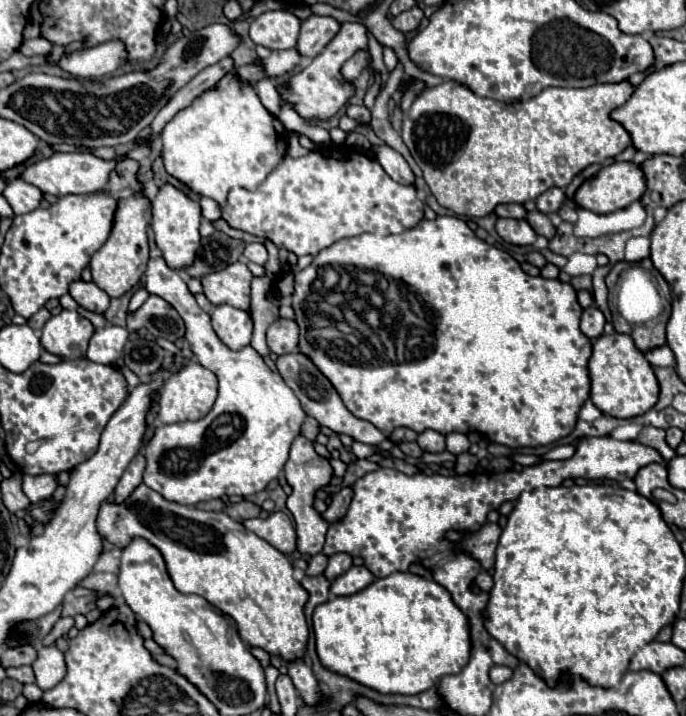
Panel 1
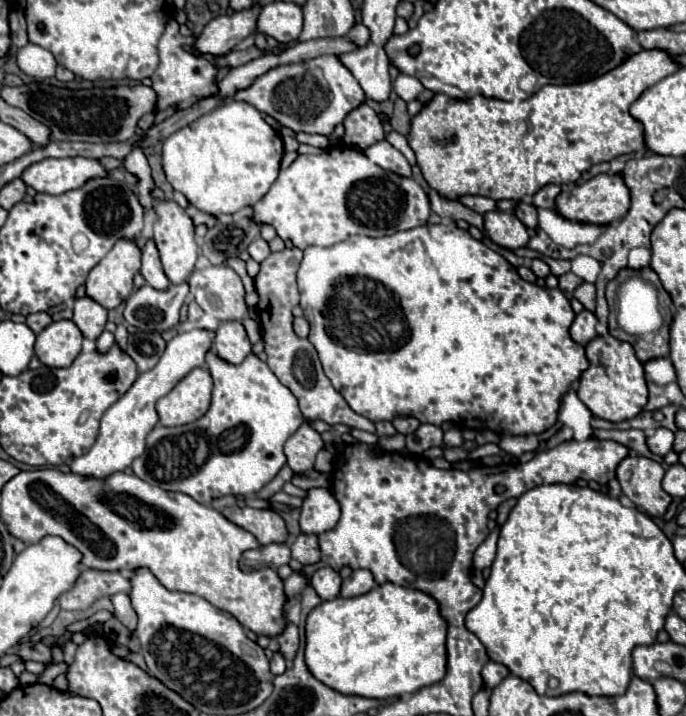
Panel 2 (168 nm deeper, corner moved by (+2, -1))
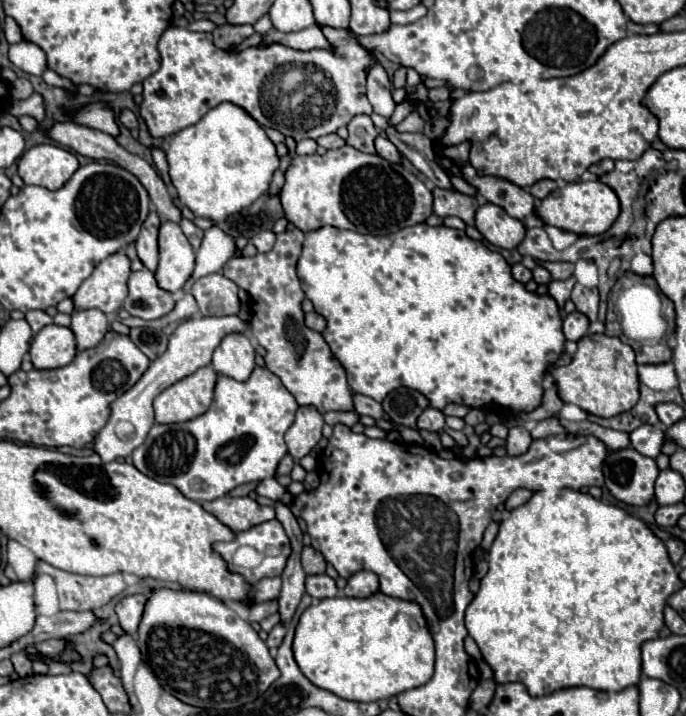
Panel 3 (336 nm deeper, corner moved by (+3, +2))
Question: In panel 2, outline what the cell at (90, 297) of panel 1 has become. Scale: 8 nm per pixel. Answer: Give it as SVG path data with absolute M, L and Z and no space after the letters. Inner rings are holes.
M89 296L83 298L75 298L75 314L73 314L73 322L79 326L79 330L83 332L85 338L95 340L107 322L107 310L95 302Z

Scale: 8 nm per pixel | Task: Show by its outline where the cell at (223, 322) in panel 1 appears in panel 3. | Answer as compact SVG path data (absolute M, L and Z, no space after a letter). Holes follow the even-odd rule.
M228 335L214 351L212 367L218 375L232 377L236 381L246 381L256 367L256 353L246 335Z

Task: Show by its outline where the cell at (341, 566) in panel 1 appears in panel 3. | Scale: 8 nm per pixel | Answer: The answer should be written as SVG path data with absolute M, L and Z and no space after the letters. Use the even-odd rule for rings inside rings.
M326 573L324 575L310 575L306 577L306 593L314 599L326 599L326 597L336 597L338 589L334 579L330 579Z

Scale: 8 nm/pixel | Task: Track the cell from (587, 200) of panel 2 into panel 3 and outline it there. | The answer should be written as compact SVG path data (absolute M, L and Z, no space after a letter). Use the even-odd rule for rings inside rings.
M598 179L578 181L558 187L556 191L552 191L552 195L544 197L540 201L540 207L536 207L536 215L542 219L544 225L552 225L576 235L600 235L620 215L620 201L616 199L616 193Z

